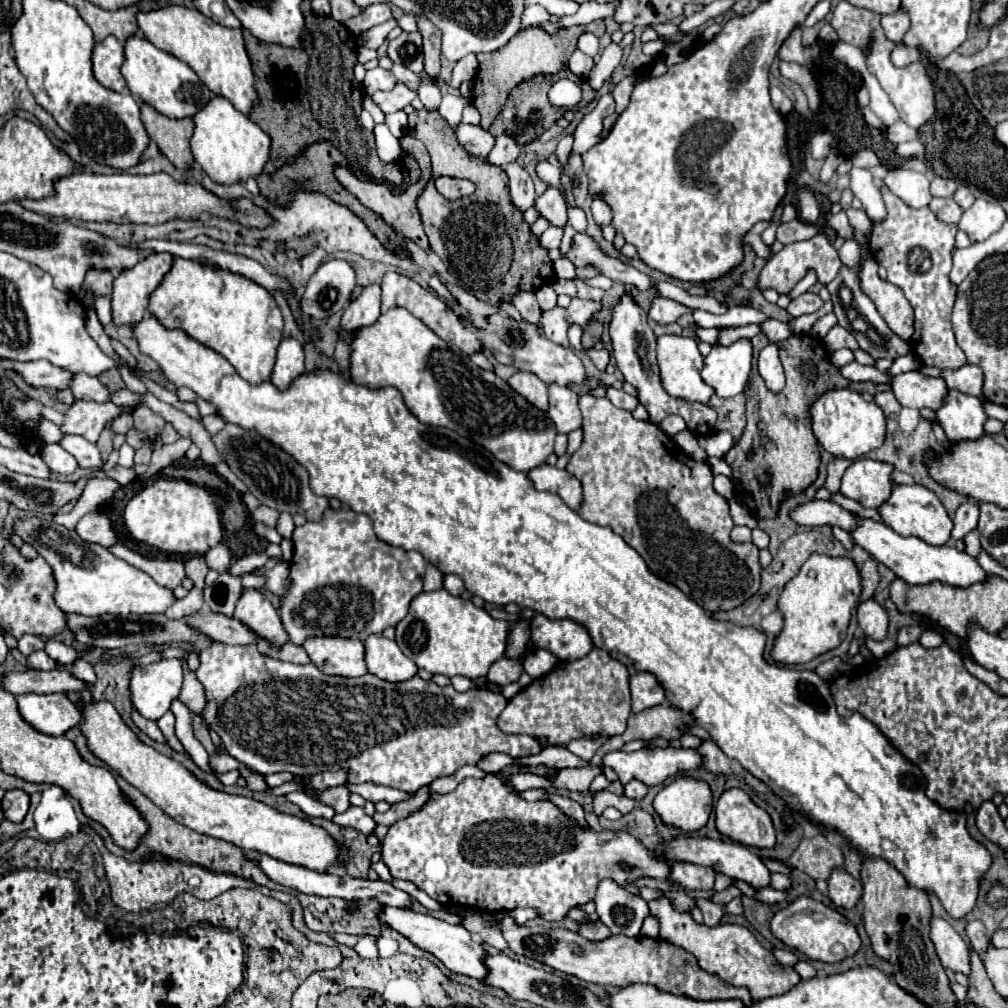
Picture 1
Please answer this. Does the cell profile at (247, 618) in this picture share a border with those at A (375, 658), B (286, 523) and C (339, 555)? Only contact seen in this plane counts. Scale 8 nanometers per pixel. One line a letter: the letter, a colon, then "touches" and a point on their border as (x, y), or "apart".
A: apart
B: apart
C: touches (282, 624)

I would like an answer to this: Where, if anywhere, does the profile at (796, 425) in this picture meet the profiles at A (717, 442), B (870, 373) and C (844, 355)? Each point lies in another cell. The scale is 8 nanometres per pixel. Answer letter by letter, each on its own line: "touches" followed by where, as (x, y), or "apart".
A: touches (729, 449)
B: touches (861, 381)
C: touches (832, 363)

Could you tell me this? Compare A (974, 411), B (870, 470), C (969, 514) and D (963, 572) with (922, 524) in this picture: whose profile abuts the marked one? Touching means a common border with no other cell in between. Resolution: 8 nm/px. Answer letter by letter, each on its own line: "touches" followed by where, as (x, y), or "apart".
A: apart
B: touches (888, 498)
C: touches (952, 528)
D: touches (911, 536)

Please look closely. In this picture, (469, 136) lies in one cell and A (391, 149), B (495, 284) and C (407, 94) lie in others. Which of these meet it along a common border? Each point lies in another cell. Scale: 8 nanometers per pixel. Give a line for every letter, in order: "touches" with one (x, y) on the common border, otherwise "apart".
A: apart
B: touches (465, 148)
C: apart

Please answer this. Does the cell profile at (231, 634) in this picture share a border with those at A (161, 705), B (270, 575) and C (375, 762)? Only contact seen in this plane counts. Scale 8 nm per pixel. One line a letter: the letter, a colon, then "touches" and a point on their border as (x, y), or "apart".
A: apart
B: apart
C: touches (236, 644)

